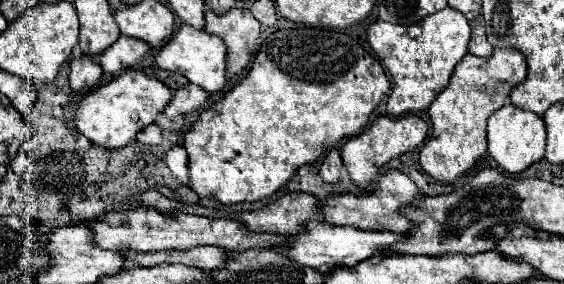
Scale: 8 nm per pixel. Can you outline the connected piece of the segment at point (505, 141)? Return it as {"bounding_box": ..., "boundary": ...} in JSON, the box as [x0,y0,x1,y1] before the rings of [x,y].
{"bounding_box":[488,103,546,173],"boundary":[[[512,103],[494,111],[488,119],[488,153],[506,173],[520,173],[540,161],[546,151],[546,125],[540,115],[516,109]]]}

